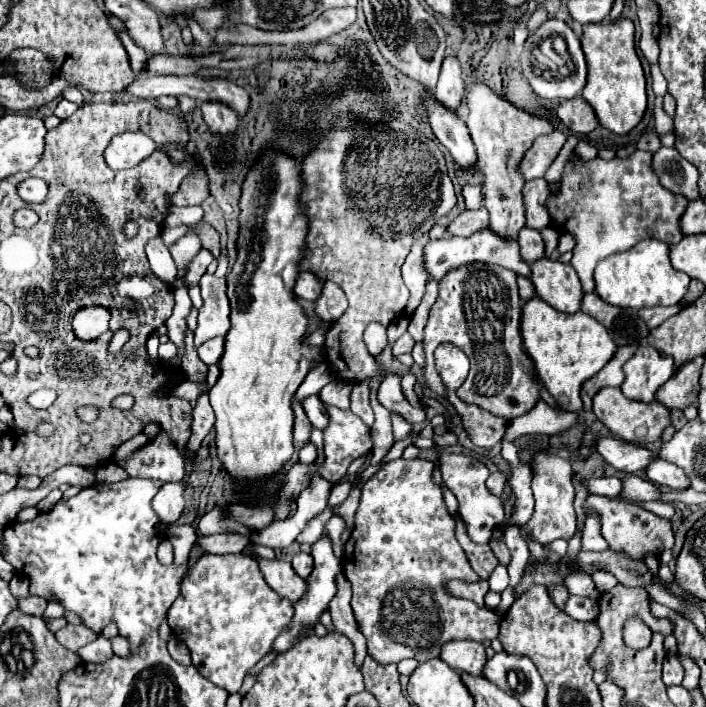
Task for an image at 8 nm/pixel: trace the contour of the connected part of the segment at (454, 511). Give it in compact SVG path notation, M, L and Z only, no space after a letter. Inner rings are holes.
M443 484L442 486L442 492L444 495L444 500L445 500L448 512L451 515L455 515L459 517L460 519L462 519L462 517L460 516L458 512L458 501L456 497L453 495L453 493L446 487L445 484Z

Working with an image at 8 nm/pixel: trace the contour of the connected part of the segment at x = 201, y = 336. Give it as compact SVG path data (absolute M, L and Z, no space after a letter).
M204 275L200 279L200 291L204 307L198 313L198 329L194 333L194 347L198 349L204 341L226 335L230 329L230 305L226 297L226 279L214 279Z

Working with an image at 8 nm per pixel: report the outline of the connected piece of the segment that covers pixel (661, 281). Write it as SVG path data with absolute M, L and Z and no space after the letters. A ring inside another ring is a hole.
M644 239L626 253L616 253L596 265L594 271L596 293L602 301L616 307L654 307L654 305L676 305L688 291L690 277L672 269L668 259L668 245L656 239Z

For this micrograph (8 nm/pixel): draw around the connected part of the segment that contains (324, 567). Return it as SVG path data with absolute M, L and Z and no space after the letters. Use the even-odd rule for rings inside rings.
M320 537L320 541L312 545L312 557L314 557L314 569L312 569L312 573L306 577L308 589L306 589L304 597L296 603L296 617L294 617L294 621L292 621L292 629L288 629L288 633L282 633L282 635L276 639L274 651L284 653L286 649L294 647L294 645L296 645L296 641L298 641L296 637L298 637L300 629L302 629L304 625L314 627L314 625L320 621L322 611L326 611L326 609L328 609L328 603L330 603L330 601L332 601L332 597L336 595L336 575L342 571L342 561L334 557L330 537Z

